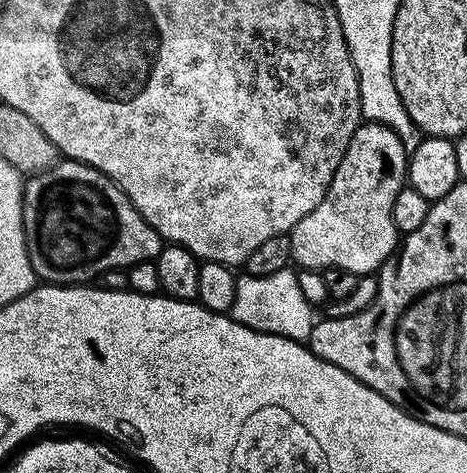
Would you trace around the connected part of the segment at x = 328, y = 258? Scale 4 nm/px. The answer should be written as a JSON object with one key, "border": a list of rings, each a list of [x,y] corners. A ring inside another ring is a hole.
{"border":[[[363,123],[351,135],[343,163],[335,171],[327,187],[327,195],[311,215],[299,219],[299,223],[288,234],[293,252],[293,261],[302,270],[324,271],[343,267],[343,271],[355,271],[357,274],[376,274],[381,266],[393,256],[399,245],[399,234],[395,219],[391,219],[391,207],[395,207],[395,195],[407,185],[407,150],[405,144],[382,125]]]}

